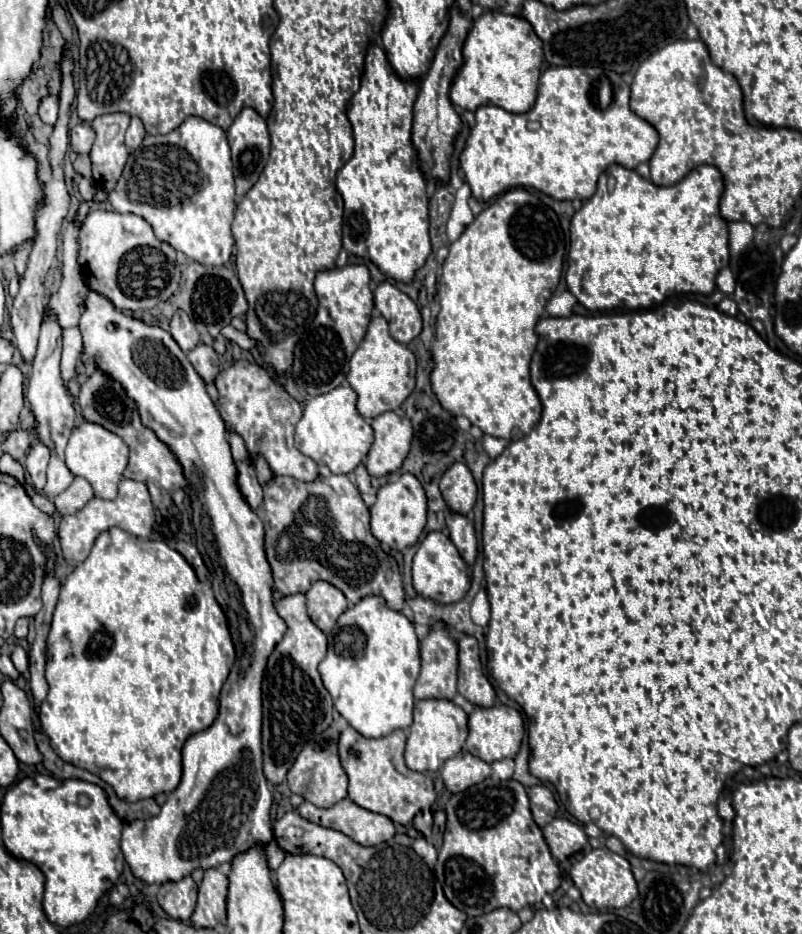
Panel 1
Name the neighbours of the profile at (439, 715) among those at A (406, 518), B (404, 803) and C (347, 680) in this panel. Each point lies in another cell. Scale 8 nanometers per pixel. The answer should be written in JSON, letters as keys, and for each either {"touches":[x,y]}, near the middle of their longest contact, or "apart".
{"A":"apart","B":{"touches":[404,760]},"C":{"touches":[412,714]}}

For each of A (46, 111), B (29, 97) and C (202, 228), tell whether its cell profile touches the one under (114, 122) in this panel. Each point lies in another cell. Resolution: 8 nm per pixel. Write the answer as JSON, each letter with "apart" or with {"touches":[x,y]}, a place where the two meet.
{"A":"apart","B":"apart","C":{"touches":[121,172]}}

